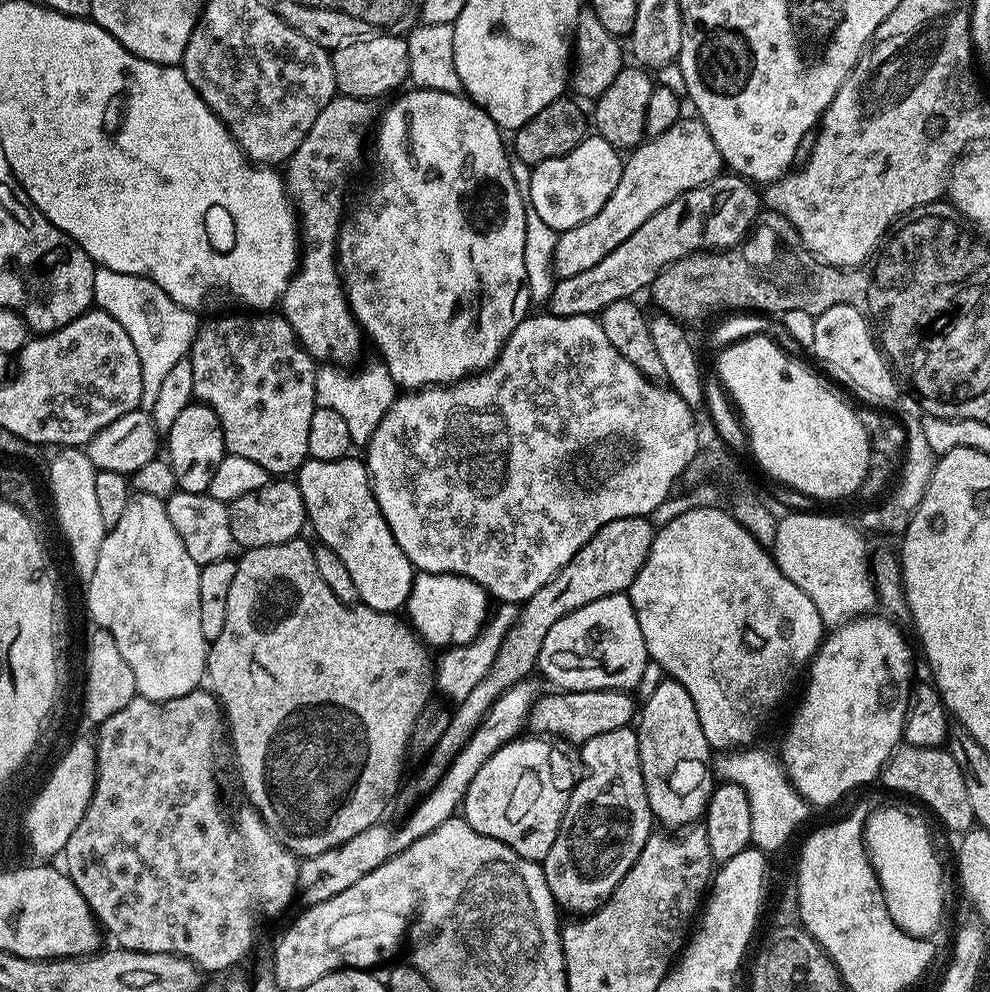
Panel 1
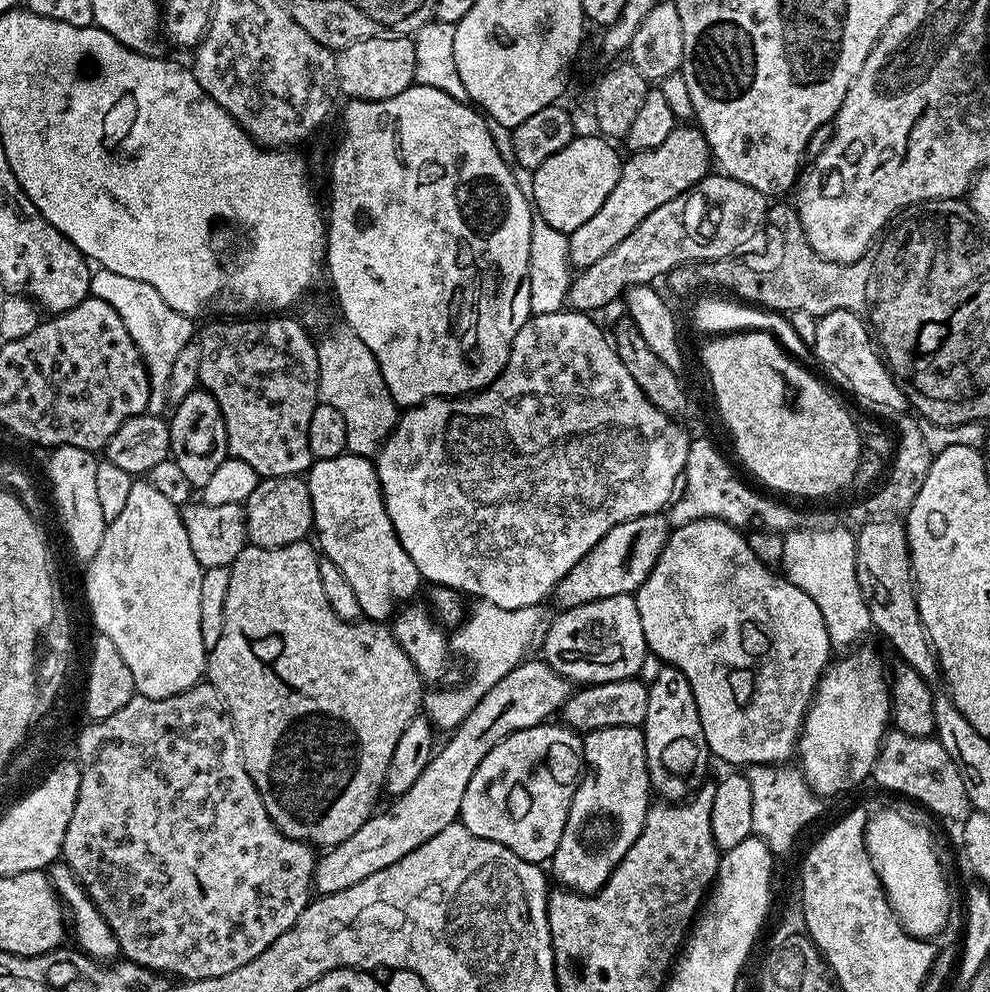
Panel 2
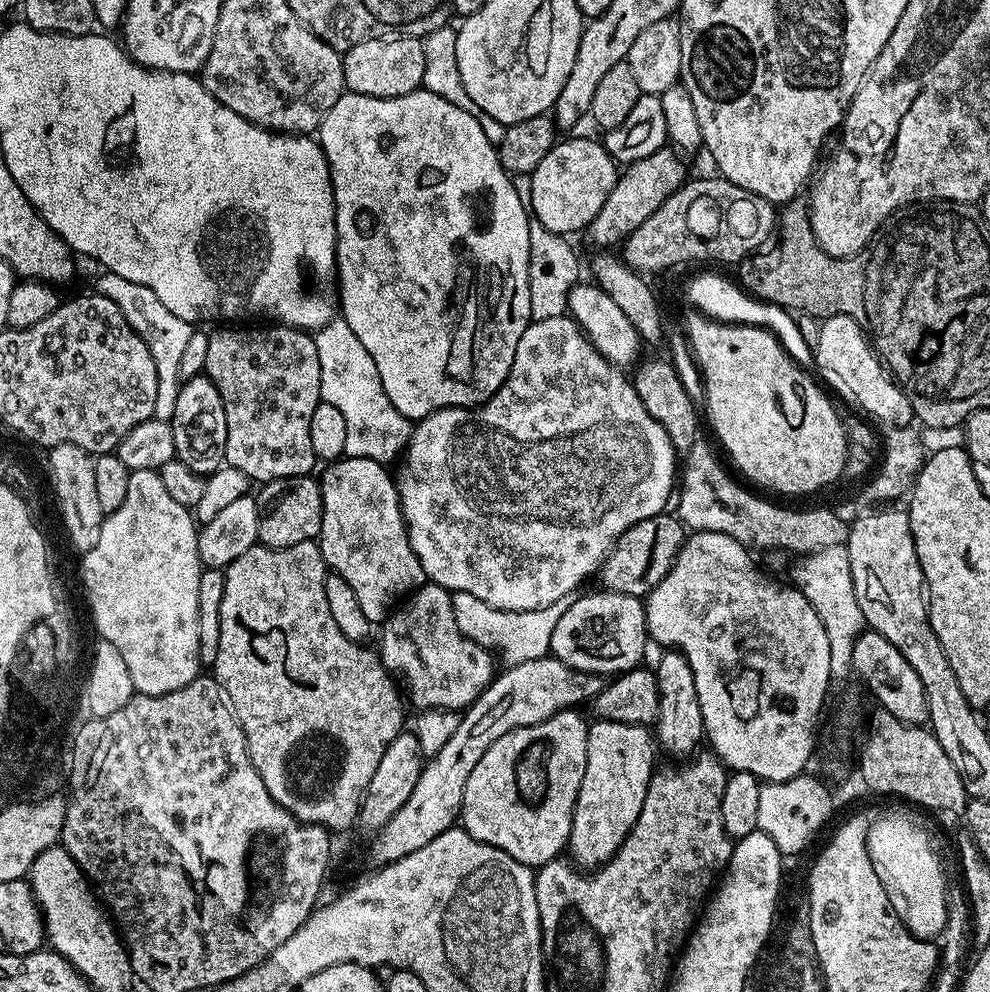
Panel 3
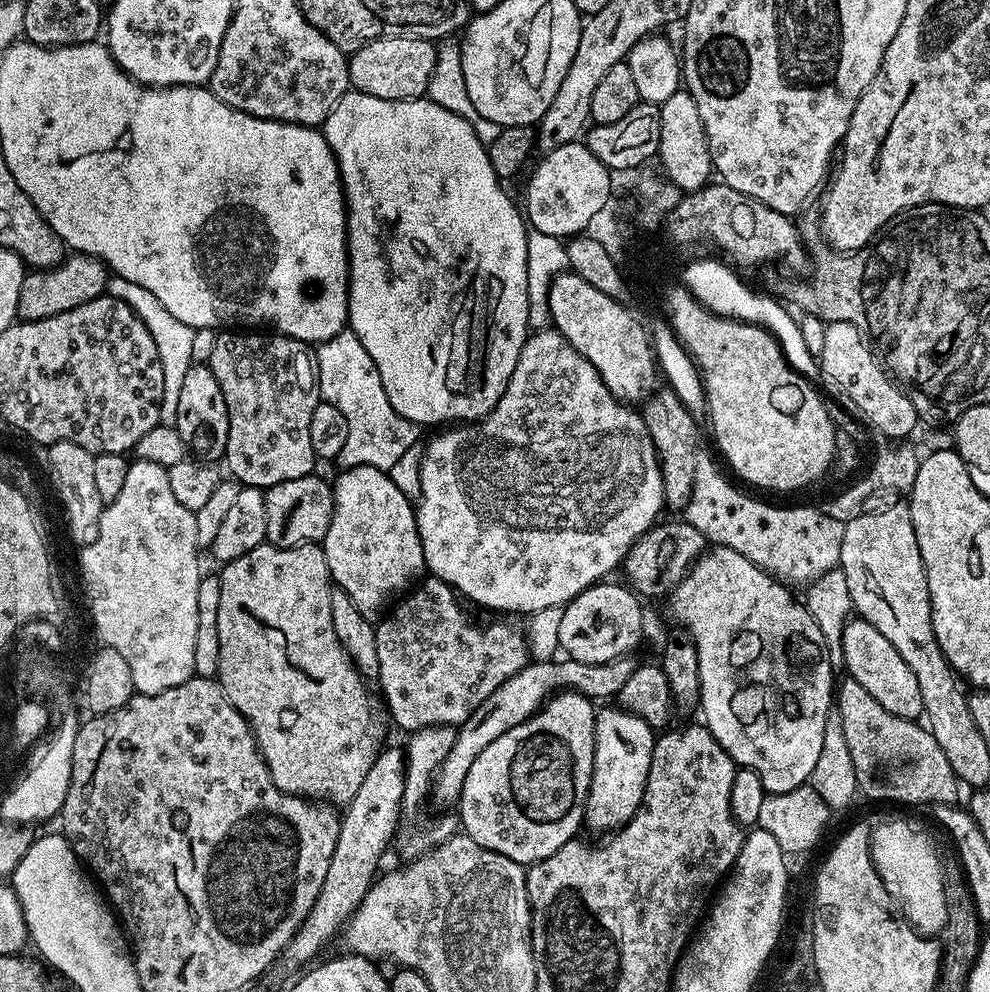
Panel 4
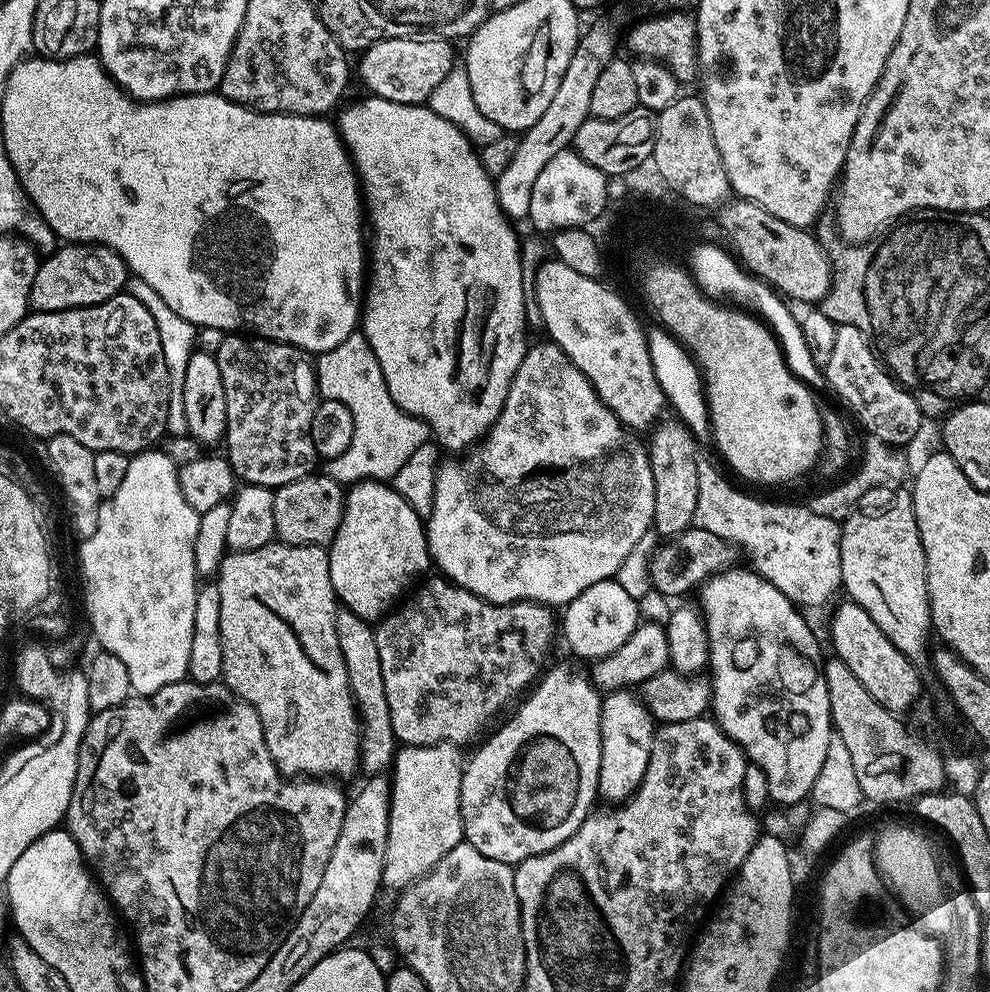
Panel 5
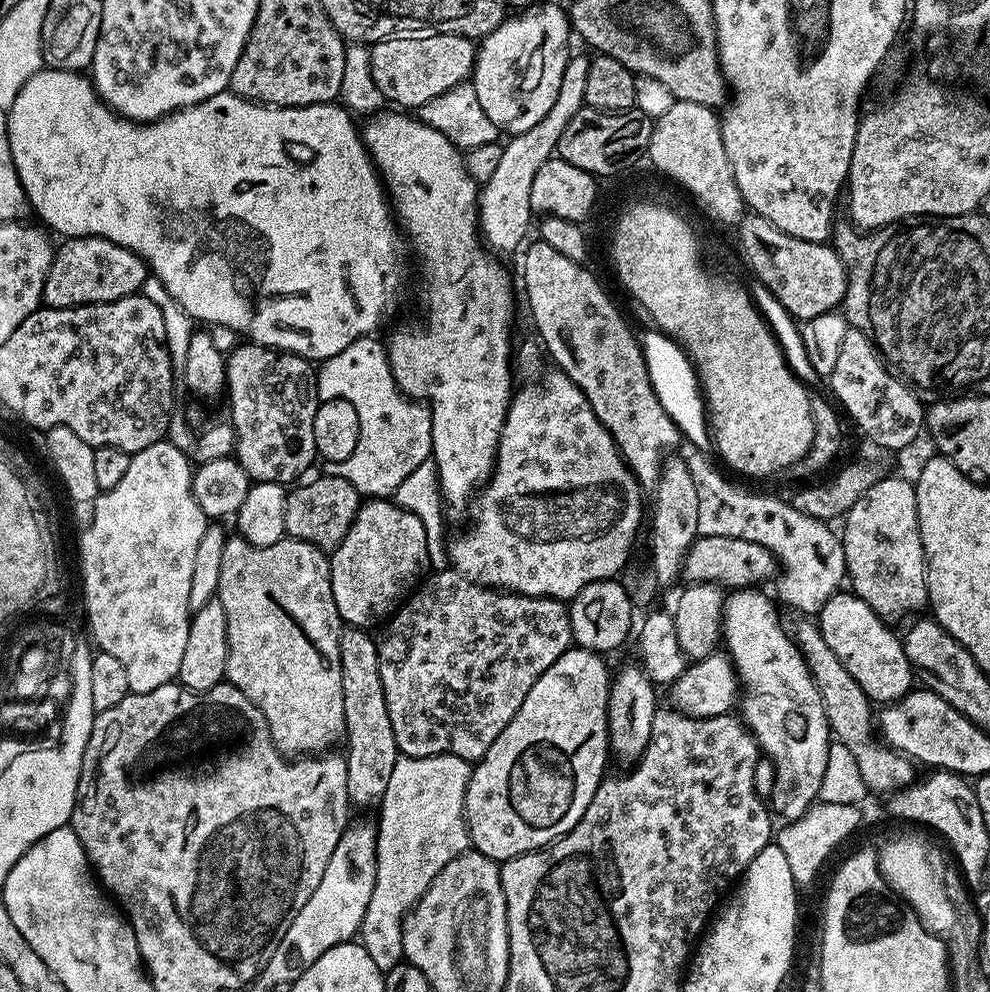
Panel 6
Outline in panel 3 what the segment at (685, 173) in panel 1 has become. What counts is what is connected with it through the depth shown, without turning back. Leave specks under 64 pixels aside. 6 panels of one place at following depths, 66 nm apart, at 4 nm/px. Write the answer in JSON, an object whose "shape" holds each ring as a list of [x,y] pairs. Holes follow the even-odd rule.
{"shape":[[[665,146],[650,154],[650,158],[642,158],[619,173],[614,190],[610,190],[610,198],[606,198],[602,210],[598,210],[586,229],[586,235],[597,244],[597,249],[604,250],[612,246],[608,244],[619,245],[627,240],[630,233],[638,230],[638,226],[642,226],[642,222],[646,222],[646,218],[650,218],[666,198],[670,198],[670,194],[685,184],[684,164],[679,158],[671,147]]]}

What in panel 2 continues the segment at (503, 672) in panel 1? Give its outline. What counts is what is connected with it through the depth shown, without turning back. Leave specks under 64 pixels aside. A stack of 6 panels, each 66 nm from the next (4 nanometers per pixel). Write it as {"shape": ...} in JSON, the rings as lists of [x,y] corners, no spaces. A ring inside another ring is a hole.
{"shape":[[[663,511],[642,514],[633,520],[618,522],[586,555],[556,584],[554,601],[557,609],[577,608],[586,602],[602,598],[630,596],[639,590],[642,582],[650,578],[650,570],[658,562],[658,554],[668,541],[670,525]]]}

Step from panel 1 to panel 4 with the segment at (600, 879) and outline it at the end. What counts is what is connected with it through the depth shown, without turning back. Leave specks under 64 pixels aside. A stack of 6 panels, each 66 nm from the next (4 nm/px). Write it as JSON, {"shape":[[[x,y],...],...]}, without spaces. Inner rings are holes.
{"shape":[[[604,706],[597,711],[594,722],[594,766],[590,790],[584,803],[585,829],[611,834],[634,818],[646,790],[656,737],[657,733],[645,720],[630,714],[625,708]]]}

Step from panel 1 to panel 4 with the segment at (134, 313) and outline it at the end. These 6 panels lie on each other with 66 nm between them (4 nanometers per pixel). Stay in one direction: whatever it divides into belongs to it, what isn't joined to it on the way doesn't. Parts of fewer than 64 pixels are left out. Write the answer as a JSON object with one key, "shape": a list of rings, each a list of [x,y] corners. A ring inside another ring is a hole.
{"shape":[[[113,275],[109,279],[106,289],[107,295],[126,302],[134,310],[136,316],[146,322],[146,328],[150,330],[150,336],[154,338],[154,346],[158,346],[158,358],[162,362],[162,410],[160,411],[161,425],[175,425],[178,418],[178,393],[182,390],[182,381],[186,379],[186,370],[190,370],[194,363],[194,334],[196,329],[186,326],[179,318],[174,318],[146,286],[138,286],[138,282],[126,282],[126,278]]]}

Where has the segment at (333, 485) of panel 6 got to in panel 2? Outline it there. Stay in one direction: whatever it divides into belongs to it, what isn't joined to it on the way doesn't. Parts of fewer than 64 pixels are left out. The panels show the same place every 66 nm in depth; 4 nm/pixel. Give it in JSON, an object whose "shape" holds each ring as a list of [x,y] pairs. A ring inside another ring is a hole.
{"shape":[[[303,475],[263,477],[260,485],[244,501],[243,508],[247,543],[254,548],[290,546],[313,531],[310,490]]]}

